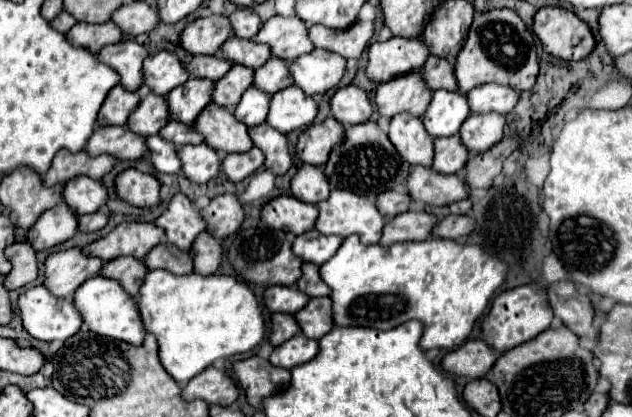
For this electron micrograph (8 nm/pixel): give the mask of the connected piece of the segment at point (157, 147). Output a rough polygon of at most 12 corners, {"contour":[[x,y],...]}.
{"contour":[[160,134],[146,140],[158,172],[178,174],[182,160]]}

